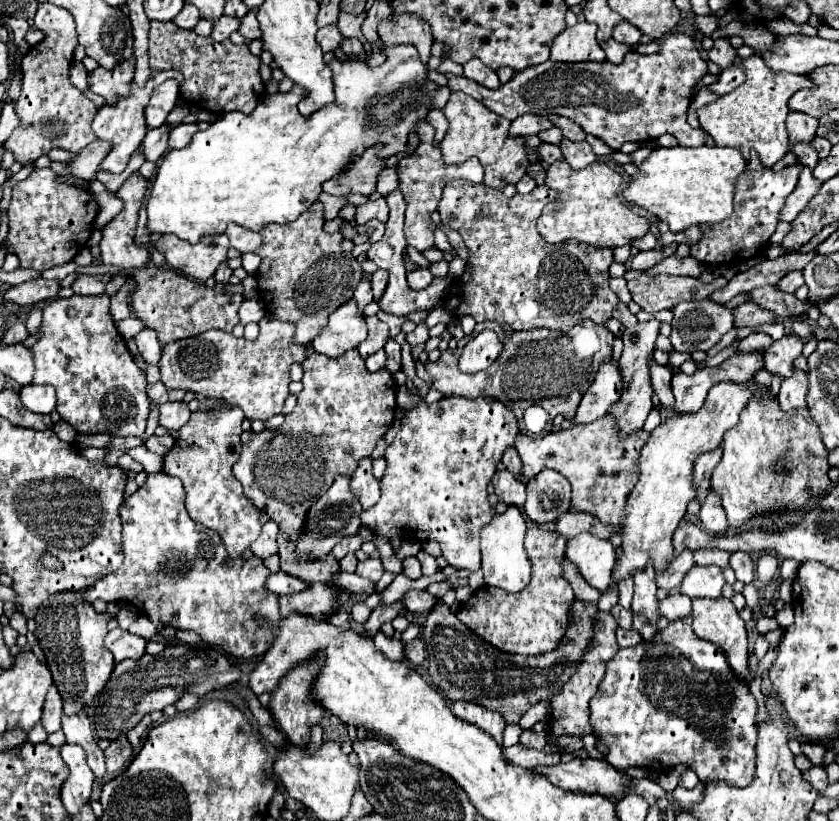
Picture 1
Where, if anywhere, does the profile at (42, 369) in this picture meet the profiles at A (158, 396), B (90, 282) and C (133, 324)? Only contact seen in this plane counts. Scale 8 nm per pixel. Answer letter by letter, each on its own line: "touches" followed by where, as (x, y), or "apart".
A: touches (146, 394)
B: touches (90, 294)
C: touches (118, 332)

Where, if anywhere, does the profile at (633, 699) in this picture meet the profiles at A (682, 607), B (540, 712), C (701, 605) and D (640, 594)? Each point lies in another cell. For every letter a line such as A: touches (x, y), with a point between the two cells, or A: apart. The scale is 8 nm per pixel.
A: touches (680, 618)
B: apart
C: touches (719, 648)
D: touches (651, 638)

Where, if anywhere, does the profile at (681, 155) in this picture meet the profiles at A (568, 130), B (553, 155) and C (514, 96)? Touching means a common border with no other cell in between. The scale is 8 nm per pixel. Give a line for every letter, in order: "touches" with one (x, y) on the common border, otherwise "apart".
A: apart
B: apart
C: touches (691, 147)

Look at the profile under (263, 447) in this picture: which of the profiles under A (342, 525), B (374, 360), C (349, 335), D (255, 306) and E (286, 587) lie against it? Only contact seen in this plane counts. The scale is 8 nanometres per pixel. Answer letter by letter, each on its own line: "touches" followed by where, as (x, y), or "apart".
A: touches (306, 516)
B: touches (365, 366)
C: touches (332, 356)
D: apart
E: touches (295, 576)

